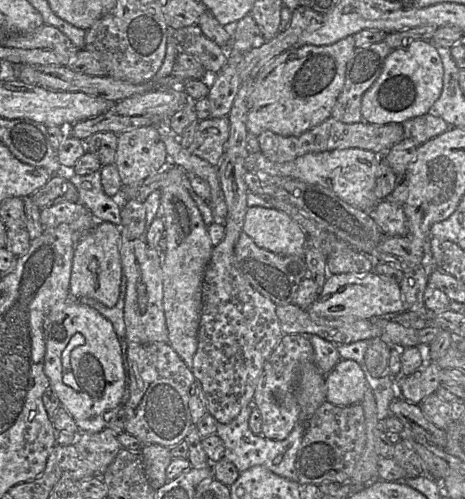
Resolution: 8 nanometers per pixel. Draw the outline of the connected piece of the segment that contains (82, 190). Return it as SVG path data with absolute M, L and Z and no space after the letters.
M72 170L67 174L77 188L77 203L87 207L97 221L107 221L121 226L122 201L105 194L101 183L101 170L83 176L75 174Z

